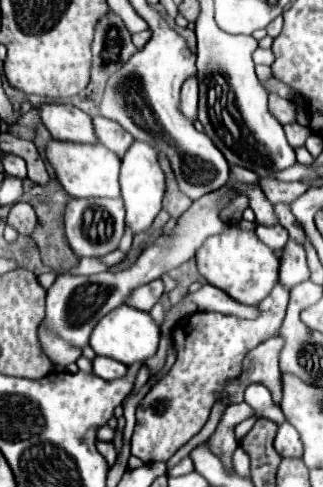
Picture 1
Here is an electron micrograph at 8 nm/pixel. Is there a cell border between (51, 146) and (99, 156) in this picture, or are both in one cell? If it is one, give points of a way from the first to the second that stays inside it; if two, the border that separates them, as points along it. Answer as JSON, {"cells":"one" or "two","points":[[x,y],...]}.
{"cells":"one","points":[[75,153]]}

